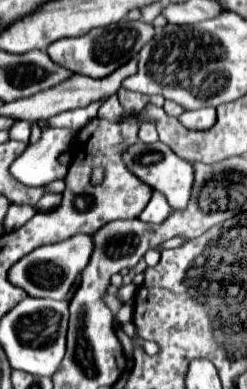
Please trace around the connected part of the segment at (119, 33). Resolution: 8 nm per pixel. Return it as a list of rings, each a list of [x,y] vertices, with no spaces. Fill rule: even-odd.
[[[120,21],[118,25],[98,27],[92,29],[88,35],[72,37],[72,39],[58,39],[48,47],[48,55],[54,63],[74,69],[74,73],[88,75],[88,77],[106,77],[126,61],[130,61],[138,51],[154,37],[154,27],[144,21]]]

